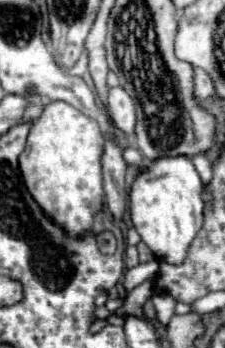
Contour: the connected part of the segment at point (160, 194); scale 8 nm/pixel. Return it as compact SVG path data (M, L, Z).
M187 156L157 158L137 172L129 192L129 214L141 240L157 258L179 264L187 256L187 250L203 224L201 188L203 182Z

